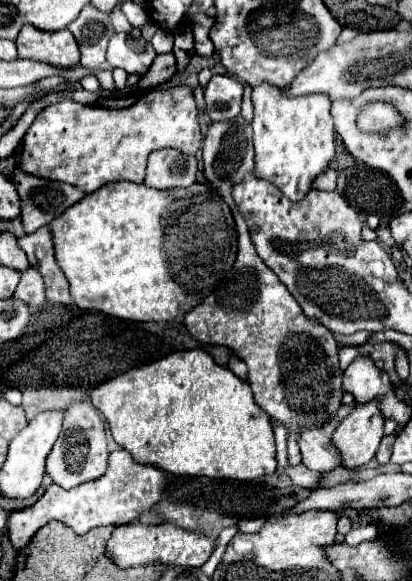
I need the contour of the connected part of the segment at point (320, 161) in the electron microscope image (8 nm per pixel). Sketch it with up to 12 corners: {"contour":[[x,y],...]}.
{"contour":[[257,84],[255,172],[299,202],[335,156],[331,100]]}

